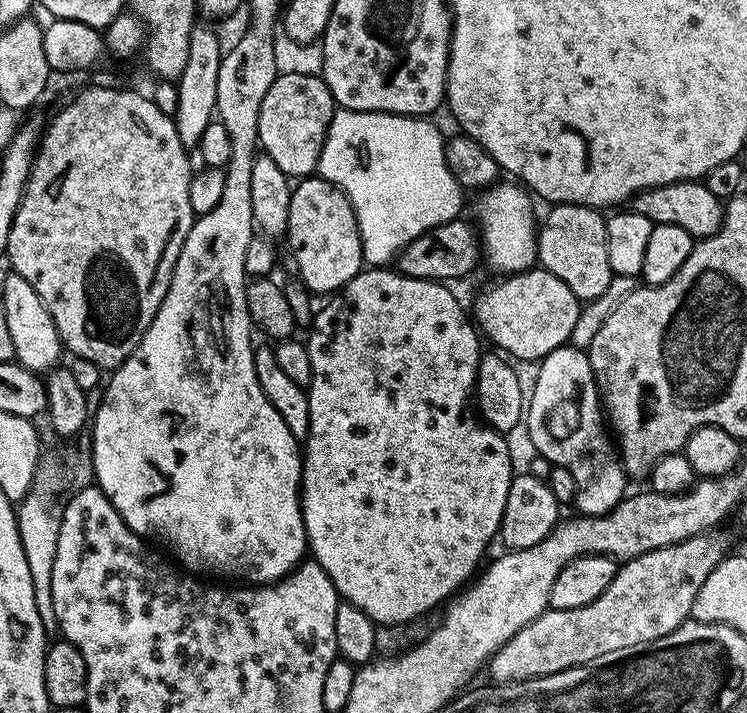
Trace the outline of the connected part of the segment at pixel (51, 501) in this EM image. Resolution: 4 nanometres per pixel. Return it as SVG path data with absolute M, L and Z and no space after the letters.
M42 454L37 458L30 490L16 508L18 534L22 542L22 550L26 554L26 566L30 566L30 578L34 582L34 606L38 606L38 618L42 618L44 635L48 638L55 637L60 630L60 623L54 614L52 575L54 574L54 557L58 555L58 534L64 517L66 497L89 487L93 480L91 455L48 456L48 454Z

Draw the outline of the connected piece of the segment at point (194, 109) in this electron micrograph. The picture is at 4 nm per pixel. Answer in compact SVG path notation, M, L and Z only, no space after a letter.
M198 22L191 30L190 49L187 64L176 82L177 106L172 117L178 138L182 139L184 148L195 149L201 140L206 126L213 121L217 104L218 70L221 68L221 58L224 49L220 46L220 40L211 23Z

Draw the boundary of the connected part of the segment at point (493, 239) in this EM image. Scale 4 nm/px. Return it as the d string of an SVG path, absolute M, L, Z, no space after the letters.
M497 182L491 188L479 193L480 201L476 204L476 216L480 219L478 231L482 245L482 256L496 274L527 272L537 263L536 237L538 220L532 217L532 200L527 188L516 182L504 184Z

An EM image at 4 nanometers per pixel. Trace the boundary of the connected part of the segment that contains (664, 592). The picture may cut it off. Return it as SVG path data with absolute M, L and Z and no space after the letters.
M720 530L703 532L694 538L686 538L677 544L662 546L658 550L650 550L633 560L623 561L617 567L610 586L594 602L574 610L558 610L552 608L542 613L534 622L522 626L502 650L492 655L486 665L486 672L497 684L515 684L517 680L533 680L539 676L549 676L567 668L576 668L580 664L593 664L606 654L614 654L614 650L630 650L634 646L642 646L670 634L679 624L684 623L692 614L694 598L698 598L698 590L702 590L702 582L710 578L710 574L729 555L728 540Z

